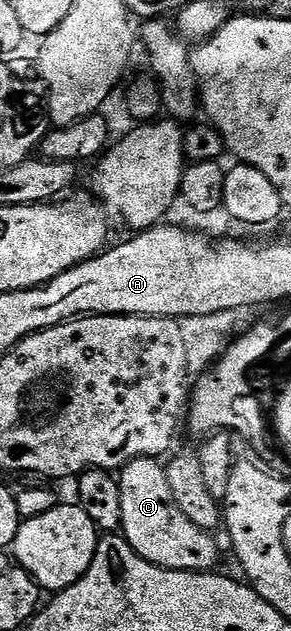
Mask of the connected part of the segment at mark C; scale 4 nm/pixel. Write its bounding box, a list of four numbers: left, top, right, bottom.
[116,457,217,572]

